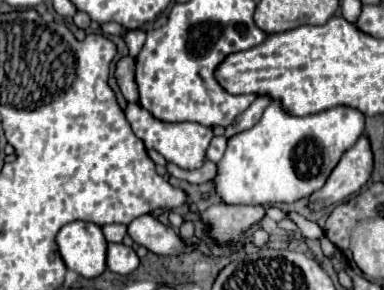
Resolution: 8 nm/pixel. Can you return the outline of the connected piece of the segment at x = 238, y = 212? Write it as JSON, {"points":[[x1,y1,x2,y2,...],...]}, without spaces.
{"points":[[210,205,204,211,204,221,210,223,210,233,220,243,240,241,250,227,258,225,264,217,264,207,260,205]]}

